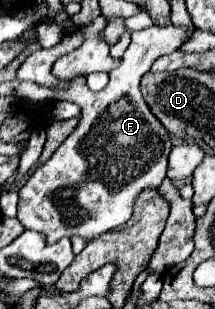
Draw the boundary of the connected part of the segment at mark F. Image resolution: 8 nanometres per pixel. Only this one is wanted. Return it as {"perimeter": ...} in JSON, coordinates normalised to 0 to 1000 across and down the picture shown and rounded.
{"perimeter":[[[809,81],[623,100],[567,210],[512,230],[512,269],[474,294],[437,301],[400,282],[400,256],[344,256],[298,314],[372,340],[381,379],[242,508],[158,540],[93,612],[74,702],[121,741],[195,754],[223,793],[353,761],[409,786],[586,722],[633,638],[670,612],[735,612],[753,599],[800,456],[791,430],[688,353],[642,275],[735,184],[819,165],[865,126],[865,94]]]}

